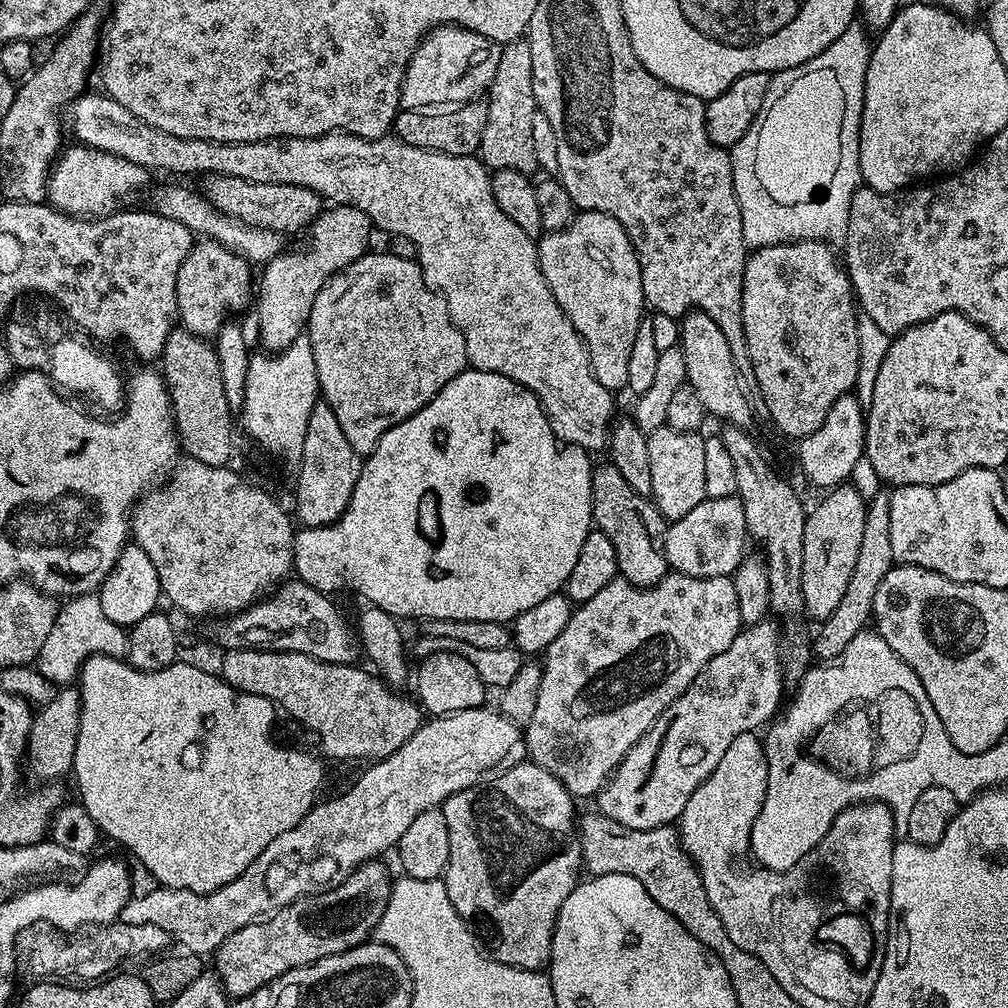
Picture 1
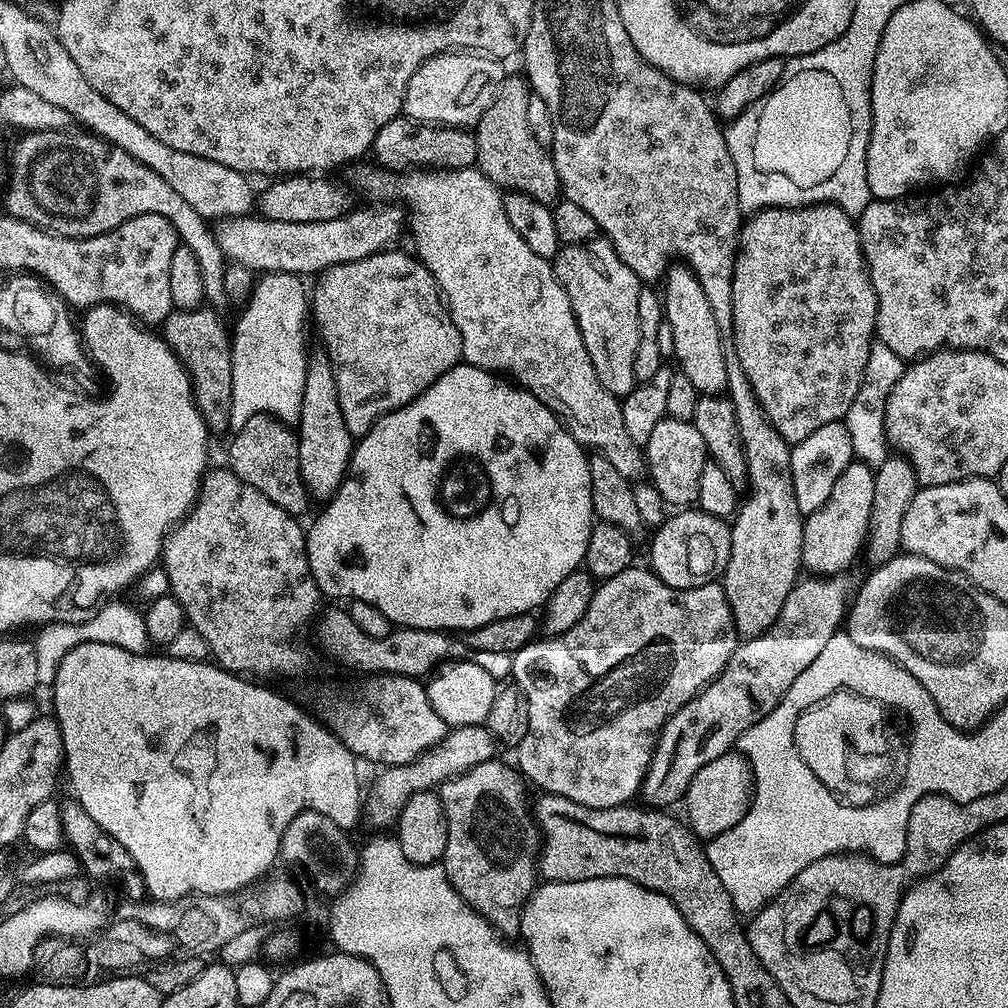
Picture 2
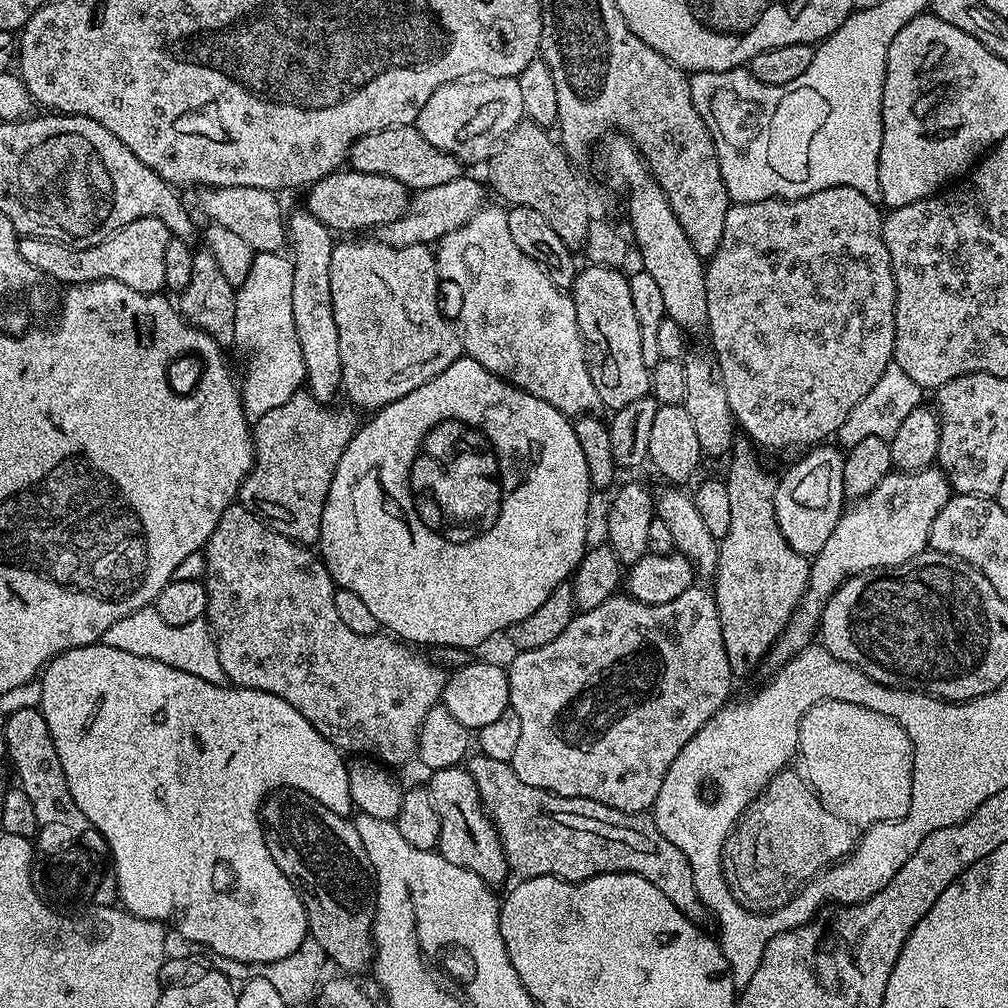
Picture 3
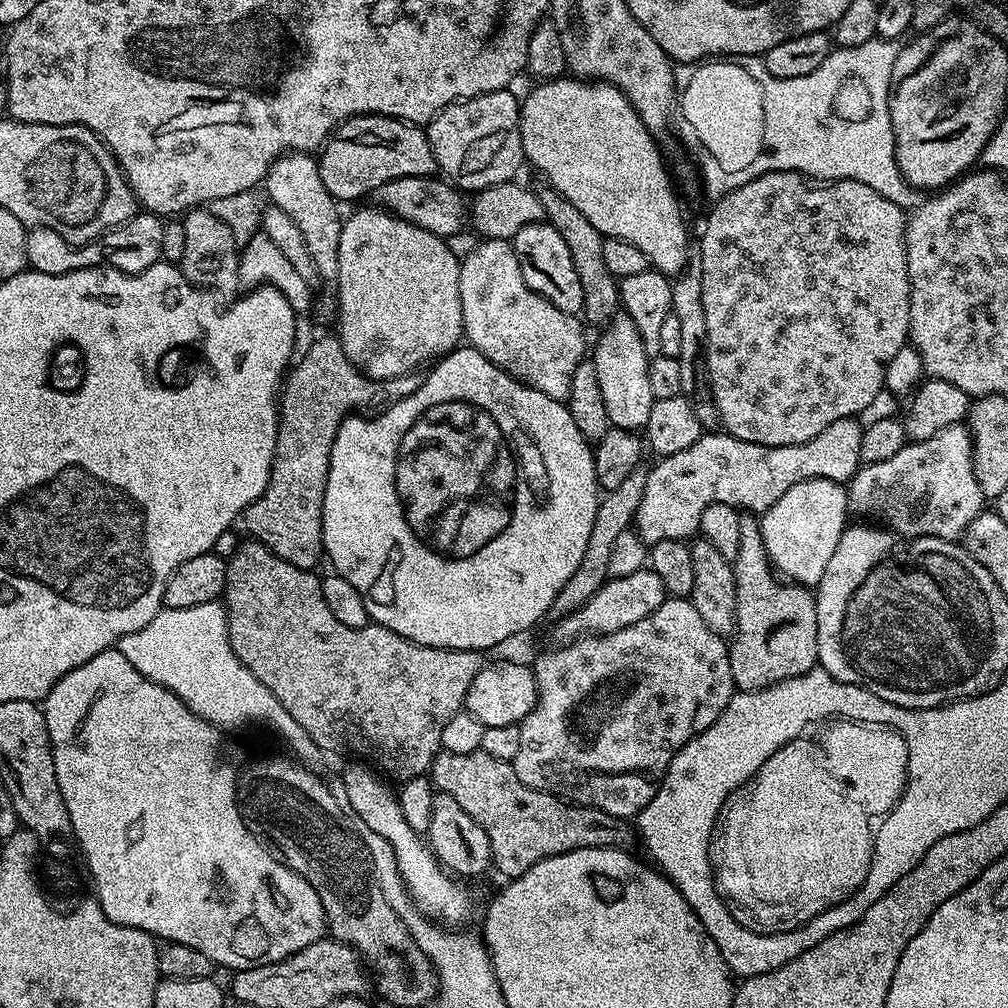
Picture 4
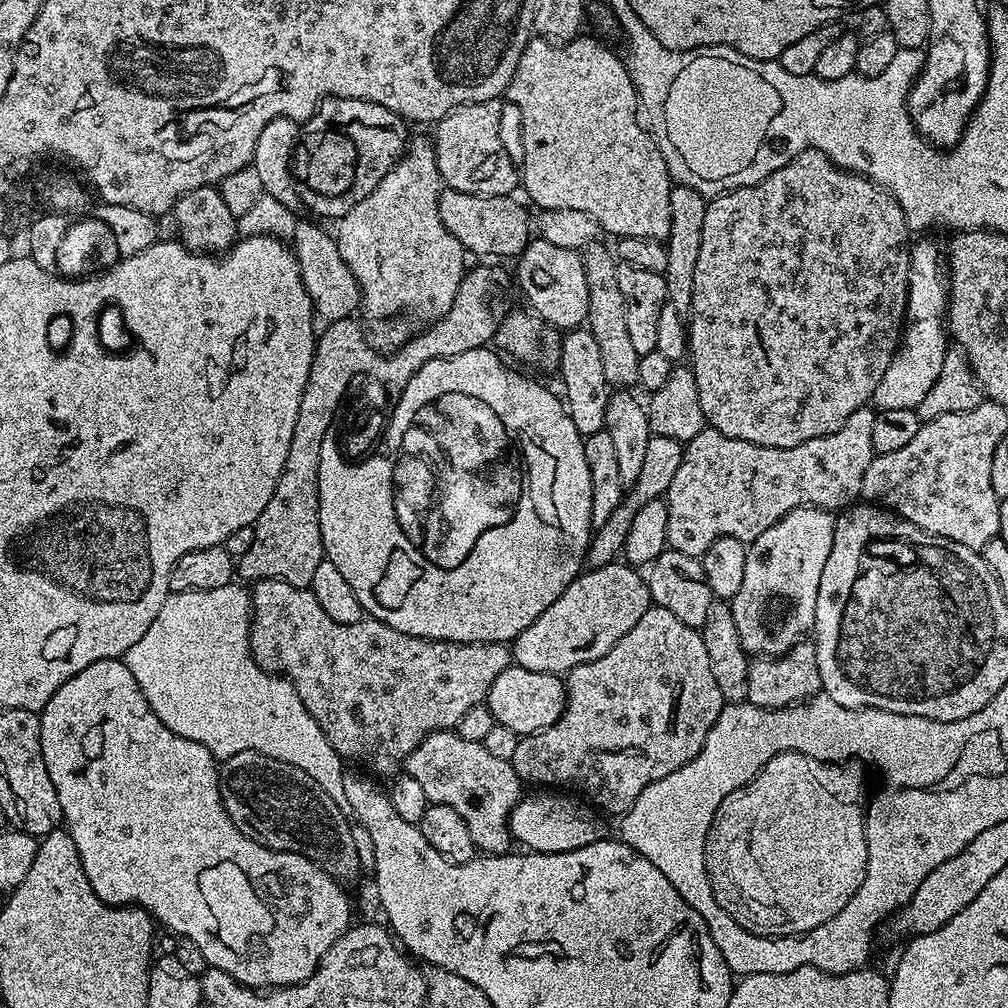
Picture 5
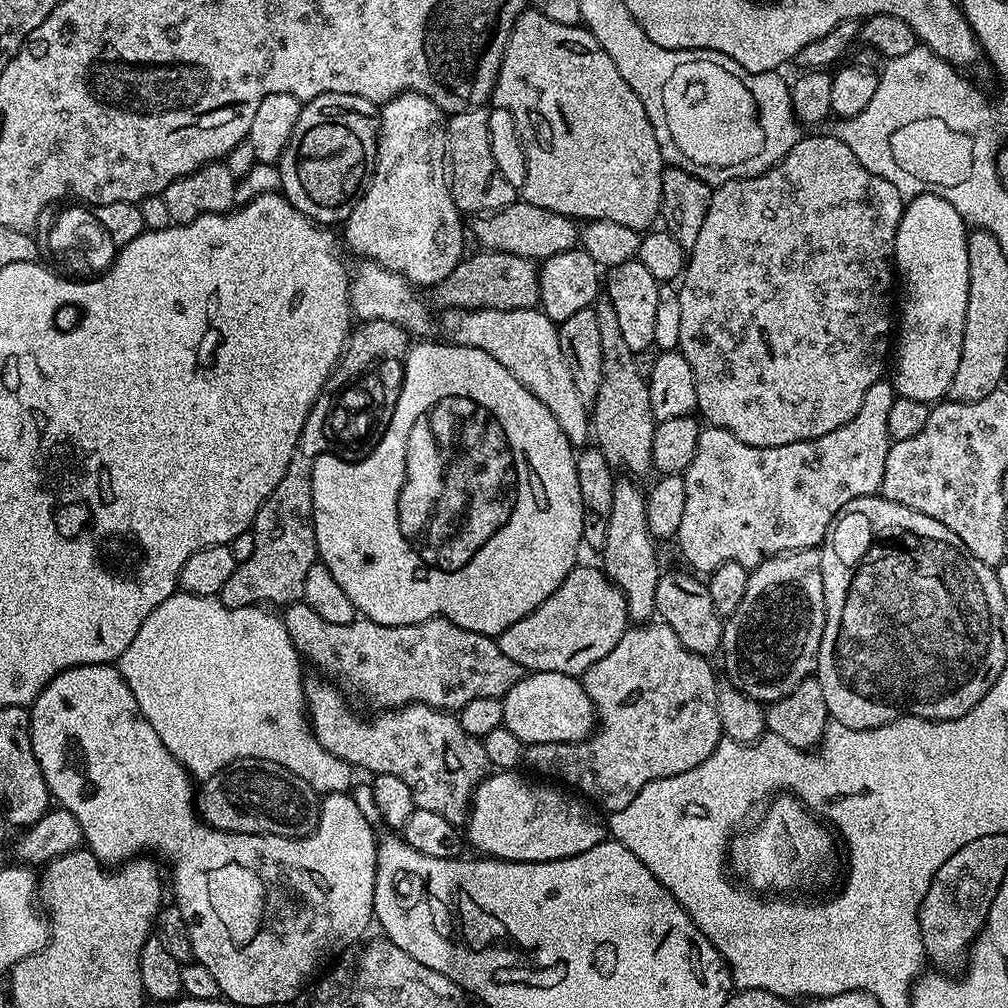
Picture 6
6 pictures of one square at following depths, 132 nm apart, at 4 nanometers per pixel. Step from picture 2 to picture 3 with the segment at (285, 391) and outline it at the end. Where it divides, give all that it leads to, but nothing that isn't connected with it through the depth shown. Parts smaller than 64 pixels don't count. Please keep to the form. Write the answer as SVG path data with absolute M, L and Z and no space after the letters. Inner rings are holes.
M255 253L249 277L236 288L236 313L234 314L234 334L239 343L249 348L248 373L240 384L240 400L244 403L244 414L255 418L282 406L296 392L305 387L306 362L302 358L302 345L298 342L298 330L294 330L294 309L290 299L294 287L294 270L291 259L283 253Z

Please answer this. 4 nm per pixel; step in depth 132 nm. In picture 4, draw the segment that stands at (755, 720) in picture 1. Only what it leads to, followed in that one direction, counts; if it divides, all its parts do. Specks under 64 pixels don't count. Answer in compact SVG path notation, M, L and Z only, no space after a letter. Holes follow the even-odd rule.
M963 423L943 428L934 438L905 443L898 454L883 462L861 466L847 481L848 510L853 517L865 516L865 521L875 522L896 533L901 538L933 536L955 541L963 537L964 531L974 522L979 512L985 511L986 497L974 478L972 465L972 433Z

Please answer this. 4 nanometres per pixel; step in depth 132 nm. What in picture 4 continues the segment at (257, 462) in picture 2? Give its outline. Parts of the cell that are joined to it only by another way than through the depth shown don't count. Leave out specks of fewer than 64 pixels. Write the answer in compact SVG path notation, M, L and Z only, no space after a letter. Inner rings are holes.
M335 335L332 336L324 336L321 338L313 339L312 345L310 346L310 350L306 350L302 353L302 355L295 361L294 367L291 369L290 375L287 377L286 383L283 385L282 388L282 399L279 401L278 407L280 409L280 429L278 430L278 438L276 439L276 458L274 462L272 463L272 477L270 478L270 482L268 483L268 486L264 493L260 495L258 499L254 501L254 503L249 507L244 509L244 515L242 517L242 524L245 524L246 527L248 527L248 536L251 537L253 540L259 540L261 544L264 544L271 550L274 554L278 554L278 558L282 558L286 562L290 562L290 566L298 566L299 568L307 568L309 570L315 569L317 566L316 563L319 562L320 556L321 560L322 557L325 555L324 551L324 535L322 534L322 506L324 505L324 491L326 490L326 482L328 481L328 471L330 470L330 450L334 446L334 438L338 434L338 430L340 429L340 423L344 421L344 417L355 413L357 410L364 410L360 408L368 408L371 406L372 403L380 404L379 406L387 406L390 404L397 404L398 402L402 402L402 398L406 398L410 394L414 394L414 390L418 390L420 388L420 381L421 377L416 374L409 374L407 376L399 376L398 378L394 378L393 380L372 380L369 376L365 376L363 372L360 371L359 368L356 367L356 365L352 364L350 362L350 358L346 353L344 353L344 347L340 344L339 339Z

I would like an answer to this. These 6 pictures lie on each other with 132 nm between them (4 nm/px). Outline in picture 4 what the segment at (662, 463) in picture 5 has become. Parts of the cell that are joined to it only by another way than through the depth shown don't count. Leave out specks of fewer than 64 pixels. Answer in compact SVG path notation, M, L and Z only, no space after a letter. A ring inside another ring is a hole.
M638 466L634 470L630 470L630 474L626 474L626 478L622 478L622 482L617 488L603 493L602 499L596 505L590 540L586 542L586 552L582 562L578 566L578 570L574 570L574 574L570 574L566 586L562 586L562 590L554 598L550 609L553 617L567 616L569 612L576 611L591 598L605 580L609 579L608 563L610 554L614 550L614 538L618 538L618 534L629 531L630 525L635 521L638 502L642 500L642 490L646 486L647 477L648 472Z

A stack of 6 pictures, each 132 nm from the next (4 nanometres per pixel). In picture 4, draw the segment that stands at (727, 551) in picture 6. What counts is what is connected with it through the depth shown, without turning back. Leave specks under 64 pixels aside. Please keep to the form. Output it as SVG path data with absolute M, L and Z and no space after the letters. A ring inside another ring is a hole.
M847 416L834 426L826 426L818 438L810 438L810 442L802 442L794 446L762 446L754 442L739 440L727 434L701 434L686 450L678 450L678 454L670 454L657 459L656 465L650 468L646 478L646 486L642 490L642 500L638 502L634 531L645 544L651 546L663 540L689 539L691 532L695 533L700 526L702 510L711 504L725 504L748 514L763 514L790 486L798 486L798 482L806 482L814 478L826 478L847 482L862 466L860 450L864 428L859 419Z

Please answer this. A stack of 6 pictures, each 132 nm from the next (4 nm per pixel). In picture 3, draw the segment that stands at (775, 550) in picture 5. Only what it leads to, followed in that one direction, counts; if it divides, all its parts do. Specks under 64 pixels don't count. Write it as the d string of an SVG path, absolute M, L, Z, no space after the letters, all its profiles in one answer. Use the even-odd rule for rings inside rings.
M824 442L819 446L812 446L803 453L801 460L796 460L788 468L788 473L779 477L774 498L774 510L778 518L778 530L782 530L782 538L790 542L798 554L809 558L816 556L822 546L826 546L826 538L834 534L834 526L840 520L840 514L846 508L846 497L842 486L842 466L844 452L839 447L831 448L831 443Z

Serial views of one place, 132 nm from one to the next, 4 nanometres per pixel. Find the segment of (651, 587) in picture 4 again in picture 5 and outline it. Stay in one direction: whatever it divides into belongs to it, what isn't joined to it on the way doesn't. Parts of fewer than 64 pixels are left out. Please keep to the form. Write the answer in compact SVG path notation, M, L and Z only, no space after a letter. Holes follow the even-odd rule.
M613 562L601 568L588 568L581 571L576 579L518 634L515 640L511 641L510 651L515 667L525 668L526 670L538 670L539 672L555 672L566 674L574 666L582 666L586 662L594 662L594 658L602 658L626 630L630 630L646 614L648 608L653 607L652 595L648 589L648 581L643 575L640 576L635 567L629 566L624 562Z

